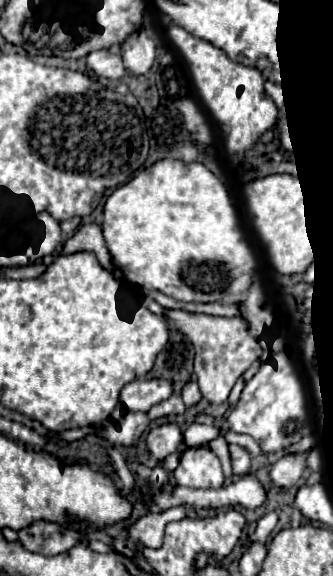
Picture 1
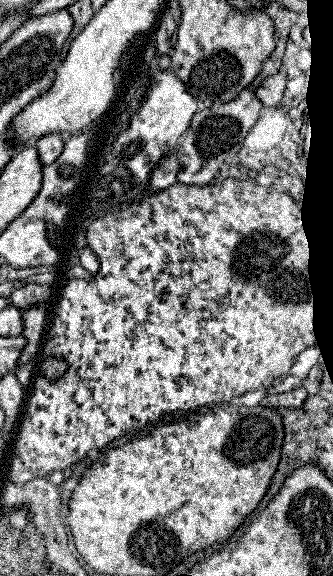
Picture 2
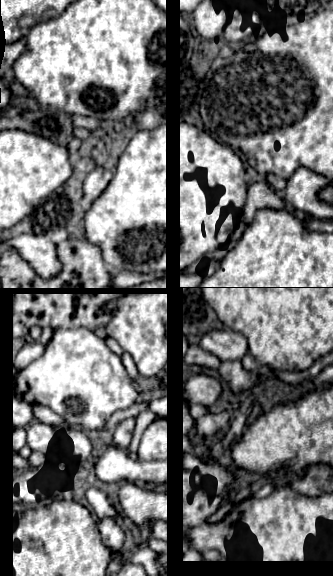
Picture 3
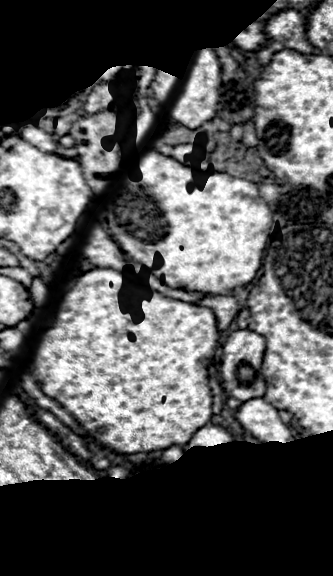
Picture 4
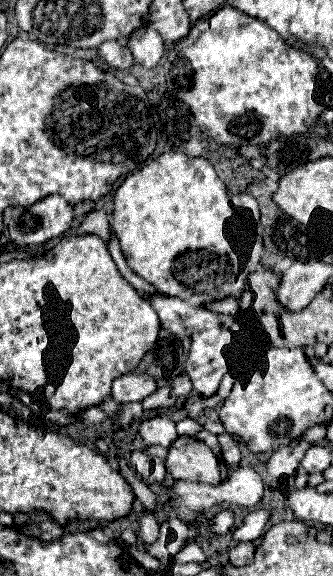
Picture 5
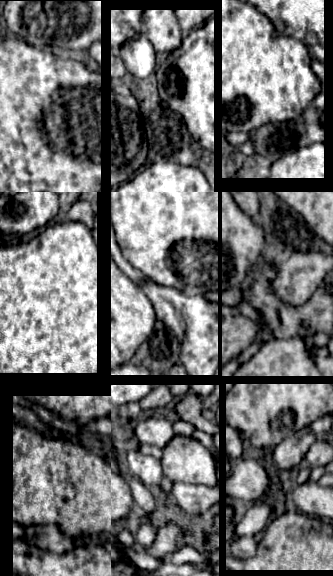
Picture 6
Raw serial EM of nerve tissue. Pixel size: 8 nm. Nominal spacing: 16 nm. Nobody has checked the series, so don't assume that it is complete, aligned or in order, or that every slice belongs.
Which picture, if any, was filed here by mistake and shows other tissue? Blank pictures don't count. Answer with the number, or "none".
2

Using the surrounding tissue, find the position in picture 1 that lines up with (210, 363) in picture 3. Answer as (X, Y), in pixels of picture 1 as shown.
(158, 412)

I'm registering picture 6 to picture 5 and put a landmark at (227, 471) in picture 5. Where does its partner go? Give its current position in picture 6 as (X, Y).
(230, 464)

